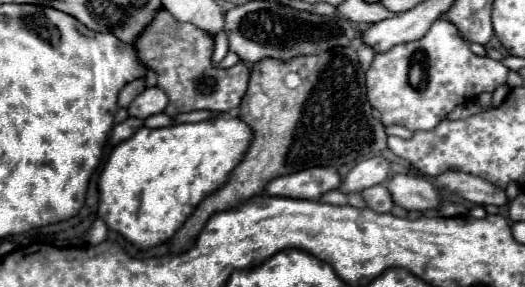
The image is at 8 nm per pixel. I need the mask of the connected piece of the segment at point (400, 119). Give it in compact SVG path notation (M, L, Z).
M437 19L429 31L419 39L407 45L397 45L387 53L377 53L371 69L367 71L367 97L369 103L381 113L383 125L403 125L409 131L431 131L435 129L457 105L465 105L473 101L483 91L493 93L497 87L507 85L509 69L491 59L491 57L477 57L471 53L467 41L459 35L455 25L447 19Z

